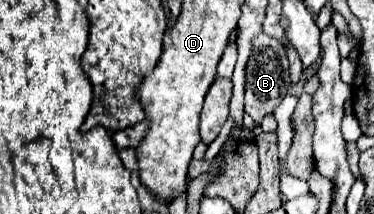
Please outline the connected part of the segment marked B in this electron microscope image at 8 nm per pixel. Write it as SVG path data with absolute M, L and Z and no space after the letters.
M259 34L255 38L255 44L253 44L253 50L251 50L251 60L247 62L247 72L245 72L245 112L253 118L255 122L255 130L253 134L259 136L261 134L261 120L263 116L271 114L279 104L281 100L285 98L287 94L287 88L289 88L289 74L287 74L287 52L285 48L281 46L279 40L267 36L267 34Z

